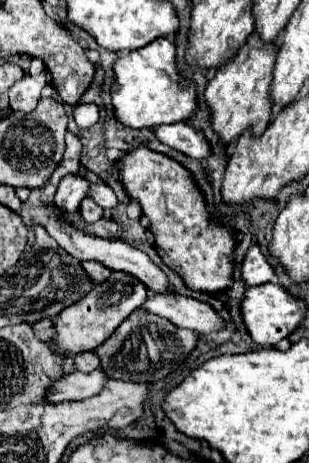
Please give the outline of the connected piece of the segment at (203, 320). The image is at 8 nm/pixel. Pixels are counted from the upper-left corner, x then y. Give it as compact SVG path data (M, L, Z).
M149 293L141 309L195 333L215 333L223 327L221 317L211 305L177 293Z

